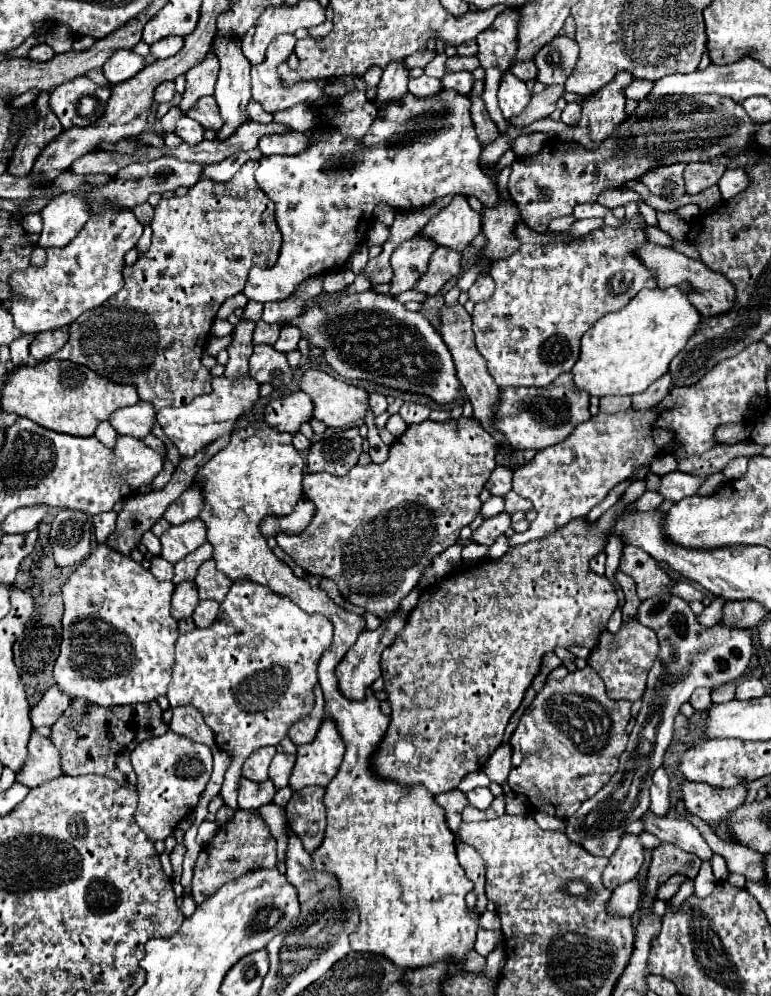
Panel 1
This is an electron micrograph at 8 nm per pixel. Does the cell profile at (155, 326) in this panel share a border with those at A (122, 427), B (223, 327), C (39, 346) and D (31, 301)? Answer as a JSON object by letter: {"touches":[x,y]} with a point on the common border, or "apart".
{"A":{"touches":[149,403]},"B":{"touches":[211,326]},"C":{"touches":[65,343]},"D":{"touches":[103,301]}}

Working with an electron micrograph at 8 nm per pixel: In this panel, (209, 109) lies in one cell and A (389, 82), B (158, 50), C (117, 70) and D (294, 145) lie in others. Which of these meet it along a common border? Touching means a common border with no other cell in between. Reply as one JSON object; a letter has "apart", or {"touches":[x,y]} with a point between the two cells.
{"A":"apart","B":"apart","C":"apart","D":"apart"}

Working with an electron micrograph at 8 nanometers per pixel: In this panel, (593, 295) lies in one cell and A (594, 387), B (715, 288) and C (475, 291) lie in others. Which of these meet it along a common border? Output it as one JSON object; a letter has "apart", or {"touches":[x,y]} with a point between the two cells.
{"A":{"touches":[602,318]},"B":{"touches":[645,265]},"C":{"touches":[492,292]}}

